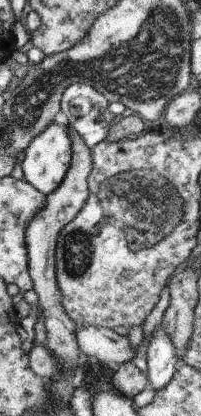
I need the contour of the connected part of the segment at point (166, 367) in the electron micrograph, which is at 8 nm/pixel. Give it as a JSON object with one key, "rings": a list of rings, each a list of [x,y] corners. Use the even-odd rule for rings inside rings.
{"rings":[[[159,325],[154,331],[155,335],[146,347],[146,377],[148,388],[158,393],[170,381],[179,362],[163,326]]]}

